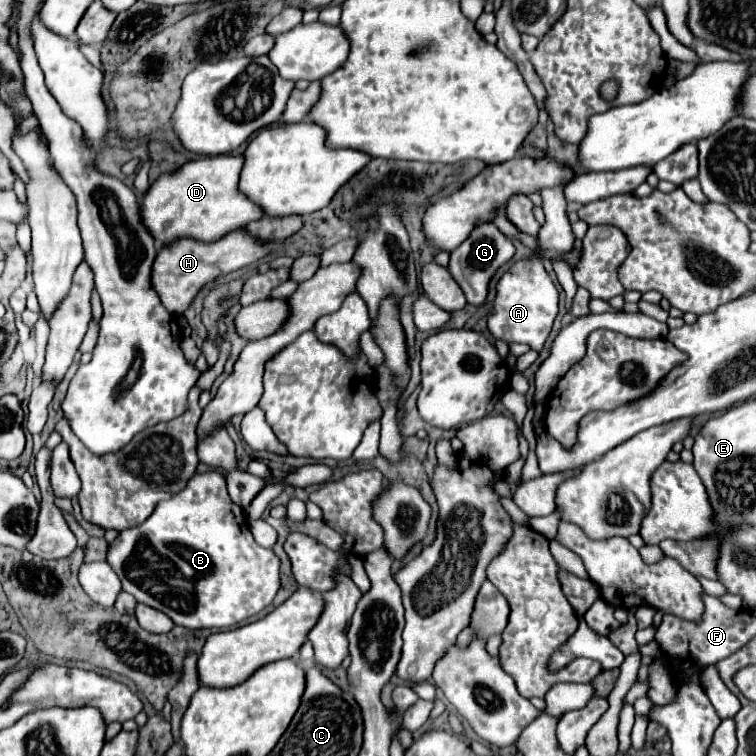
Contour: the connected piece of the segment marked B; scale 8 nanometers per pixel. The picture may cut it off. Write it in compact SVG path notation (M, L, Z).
M212 471L212 473L202 473L202 475L194 475L194 477L188 481L188 485L184 487L184 491L176 493L172 499L168 499L168 501L164 501L164 503L158 503L158 505L156 505L156 511L154 511L142 525L122 531L122 533L112 541L112 545L108 547L108 563L112 565L112 569L116 571L116 575L120 577L124 591L130 593L130 595L134 595L136 603L154 607L154 609L166 613L176 625L188 627L188 629L208 629L208 627L222 629L222 627L236 625L236 623L244 621L246 617L252 617L252 615L260 613L264 607L268 607L268 605L272 603L272 599L276 597L278 589L280 589L280 559L274 555L272 549L264 549L264 547L260 547L260 545L254 541L254 537L252 537L250 529L248 529L248 519L246 519L244 511L230 501L224 475L222 475L222 473L216 473L216 471Z

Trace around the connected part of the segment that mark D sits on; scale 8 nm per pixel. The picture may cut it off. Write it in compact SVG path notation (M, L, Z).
M218 155L218 157L204 157L196 161L188 161L184 167L180 167L174 173L164 173L144 195L140 207L142 207L142 221L154 235L154 239L160 245L166 245L178 237L192 237L200 241L214 241L224 237L226 233L246 227L250 221L256 221L264 215L264 211L252 203L244 193L238 189L240 171L244 165L244 155Z

